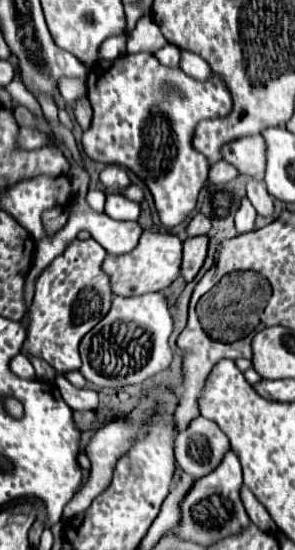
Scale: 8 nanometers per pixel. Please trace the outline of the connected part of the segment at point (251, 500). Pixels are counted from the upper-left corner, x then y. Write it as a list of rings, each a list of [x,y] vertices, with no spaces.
[[[243,484],[241,486],[241,500],[243,500],[243,506],[245,506],[245,510],[247,510],[247,516],[249,516],[249,520],[255,524],[255,526],[259,526],[263,532],[275,532],[275,522],[271,520],[271,516],[267,514],[267,510],[265,510],[265,506],[251,494],[251,490]]]

